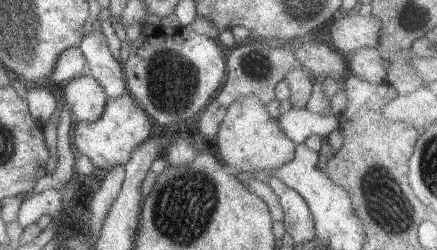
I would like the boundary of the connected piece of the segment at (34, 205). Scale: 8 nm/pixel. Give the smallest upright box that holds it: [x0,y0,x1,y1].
[17,189,63,229]

